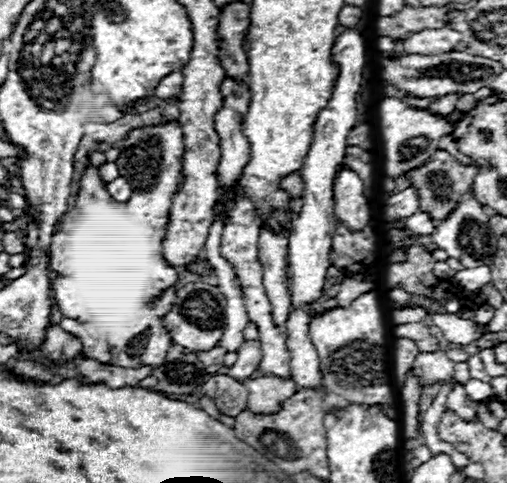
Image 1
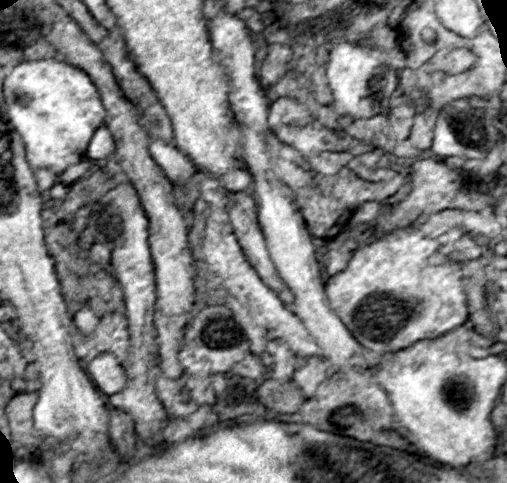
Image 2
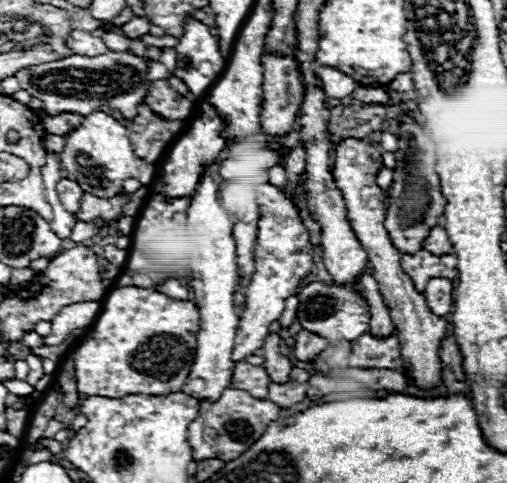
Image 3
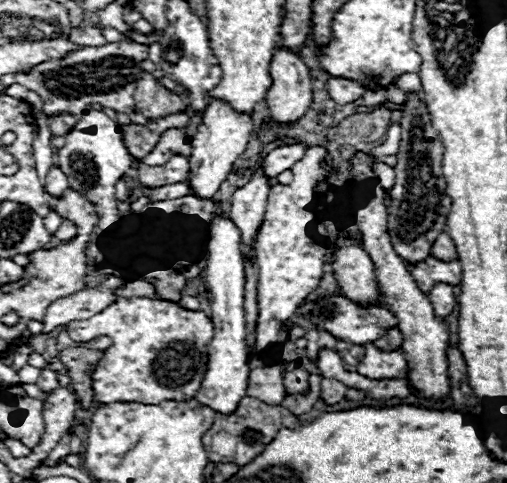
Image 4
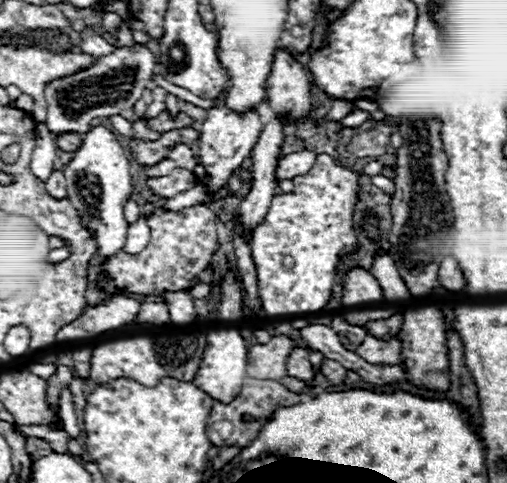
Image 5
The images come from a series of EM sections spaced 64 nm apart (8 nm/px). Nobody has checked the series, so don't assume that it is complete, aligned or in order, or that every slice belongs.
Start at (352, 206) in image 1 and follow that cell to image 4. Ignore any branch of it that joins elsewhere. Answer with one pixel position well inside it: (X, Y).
(223, 135)

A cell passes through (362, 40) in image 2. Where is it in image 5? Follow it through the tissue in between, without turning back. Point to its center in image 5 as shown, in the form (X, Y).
(68, 143)

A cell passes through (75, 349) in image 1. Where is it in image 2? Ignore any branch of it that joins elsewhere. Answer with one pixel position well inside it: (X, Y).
(121, 433)

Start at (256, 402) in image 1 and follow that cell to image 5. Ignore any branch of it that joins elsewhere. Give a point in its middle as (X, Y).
(267, 361)

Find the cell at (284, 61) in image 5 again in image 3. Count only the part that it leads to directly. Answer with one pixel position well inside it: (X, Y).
(282, 84)

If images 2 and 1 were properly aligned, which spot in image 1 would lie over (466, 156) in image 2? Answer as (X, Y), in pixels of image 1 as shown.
(459, 257)

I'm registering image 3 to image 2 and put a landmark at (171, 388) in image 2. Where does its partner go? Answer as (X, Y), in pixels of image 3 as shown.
(386, 335)

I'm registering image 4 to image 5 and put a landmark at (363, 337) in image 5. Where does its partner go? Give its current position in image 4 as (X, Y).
(366, 356)

